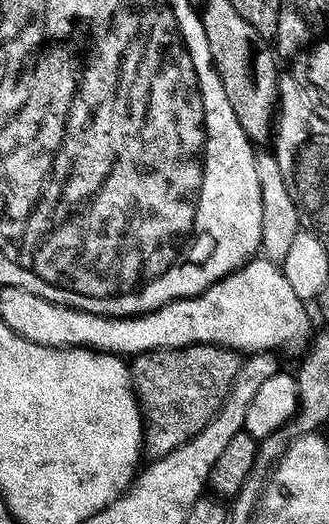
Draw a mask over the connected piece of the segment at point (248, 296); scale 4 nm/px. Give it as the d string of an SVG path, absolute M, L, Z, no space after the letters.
M256 257L238 272L211 285L197 297L172 301L154 313L140 317L104 317L55 305L32 294L24 317L16 321L16 333L48 349L91 349L124 359L158 350L188 349L192 345L214 345L240 355L268 355L280 349L305 345L311 340L312 321L307 304L298 297L281 266Z

